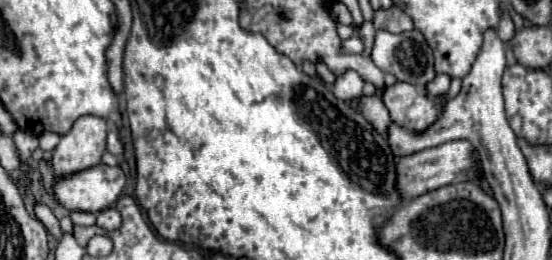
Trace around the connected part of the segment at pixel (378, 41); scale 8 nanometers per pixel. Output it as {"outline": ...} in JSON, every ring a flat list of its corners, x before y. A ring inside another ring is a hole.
{"outline":[[379,30,375,34,371,60,375,62,377,68,393,74,399,82,407,82,413,86,427,86,437,76,435,66,433,66,433,52,419,30,411,30,405,34,391,34,387,30],[391,62,393,62,393,66,391,66]]}

